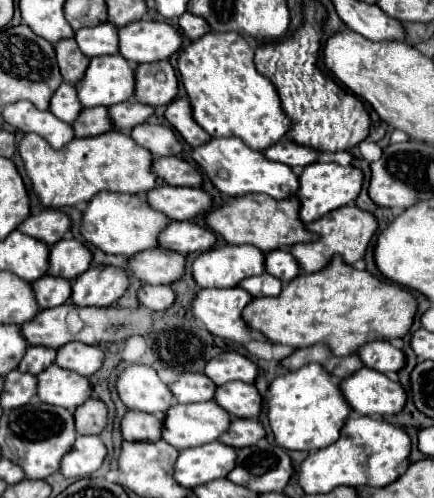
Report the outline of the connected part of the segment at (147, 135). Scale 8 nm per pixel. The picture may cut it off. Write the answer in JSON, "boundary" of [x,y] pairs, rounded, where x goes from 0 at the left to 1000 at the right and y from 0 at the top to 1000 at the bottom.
{"boundary":[[[320,249],[306,257],[302,277],[325,289],[329,297],[348,301],[348,309],[357,317],[371,313],[417,313],[422,305],[422,289],[412,285],[408,269],[399,265],[399,257],[380,253],[380,249]]]}

